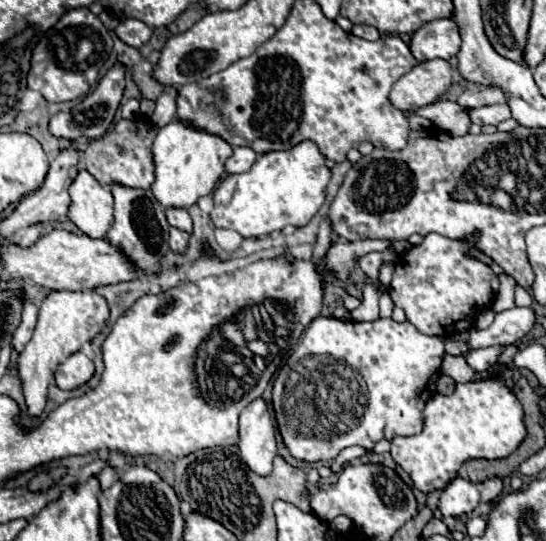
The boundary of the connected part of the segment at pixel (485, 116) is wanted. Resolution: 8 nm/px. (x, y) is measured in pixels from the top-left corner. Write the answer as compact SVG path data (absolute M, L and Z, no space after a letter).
M485 105L481 109L471 109L469 115L477 125L499 125L511 117L511 109L509 105Z

